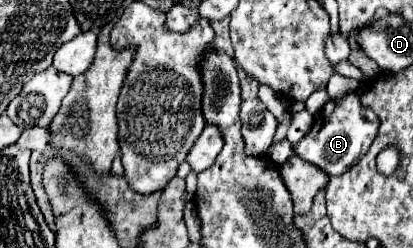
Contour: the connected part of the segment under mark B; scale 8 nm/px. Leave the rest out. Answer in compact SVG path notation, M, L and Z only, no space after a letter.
M355 92L345 94L343 98L329 100L315 116L313 116L313 126L307 136L303 136L301 142L293 146L293 152L301 156L303 160L315 164L329 176L339 176L345 174L371 146L379 130L379 118L373 110L363 108L361 100Z

